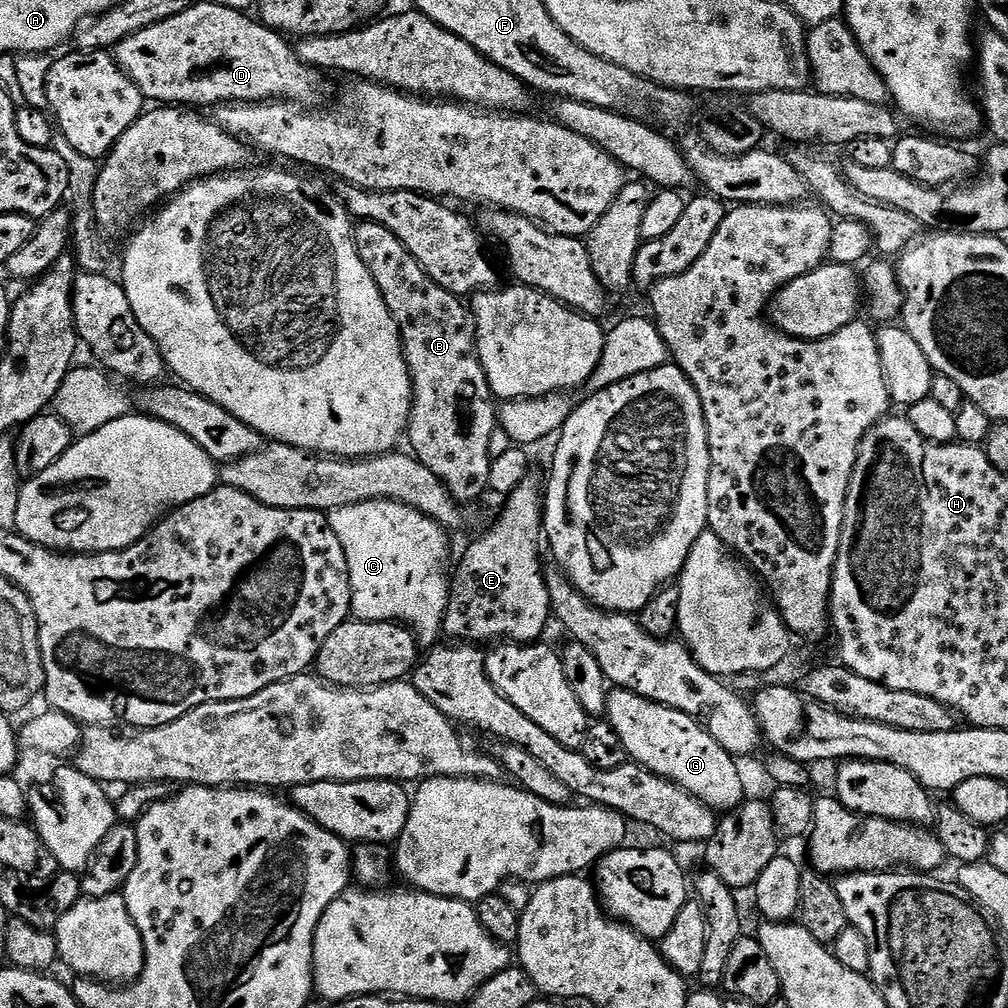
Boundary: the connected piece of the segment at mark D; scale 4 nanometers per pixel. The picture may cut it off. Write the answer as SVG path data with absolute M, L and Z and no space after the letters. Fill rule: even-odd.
M197 2L190 10L182 10L182 14L174 14L174 18L166 18L166 22L158 22L154 26L146 26L146 30L138 30L138 34L130 34L130 38L126 38L121 44L117 44L114 49L116 63L120 65L121 70L138 86L138 90L144 95L145 101L155 102L160 106L255 104L259 101L270 99L287 100L301 106L319 105L316 103L320 100L320 80L322 80L322 73L316 68L303 64L298 58L295 47L281 33L274 31L272 28L267 28L265 24L260 23L259 19L252 17L251 20L250 16L247 11L239 12L234 9L226 9L225 6L216 5L213 2L207 2L207 4Z

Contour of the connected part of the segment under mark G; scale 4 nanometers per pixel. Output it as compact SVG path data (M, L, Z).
M613 687L608 693L606 719L622 737L629 761L674 781L717 813L727 814L744 803L744 776L736 765L739 764L737 757L718 746L694 717L642 698L628 688Z

